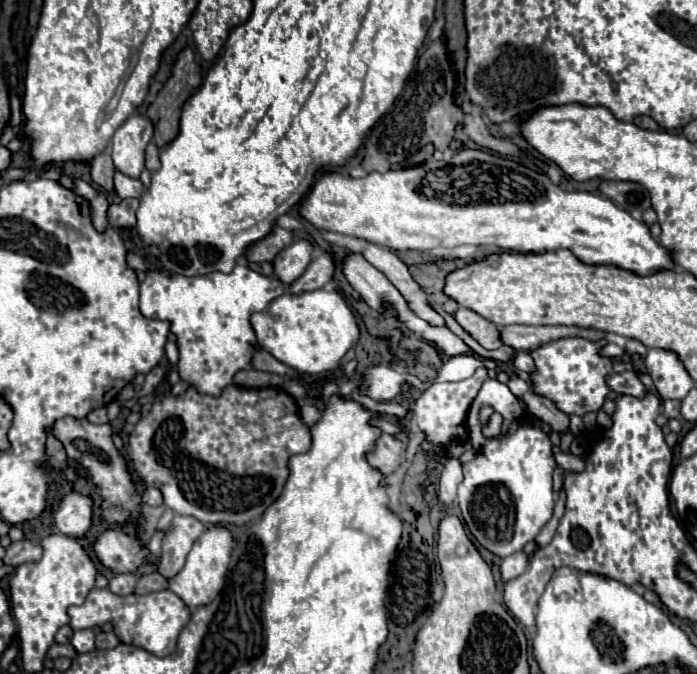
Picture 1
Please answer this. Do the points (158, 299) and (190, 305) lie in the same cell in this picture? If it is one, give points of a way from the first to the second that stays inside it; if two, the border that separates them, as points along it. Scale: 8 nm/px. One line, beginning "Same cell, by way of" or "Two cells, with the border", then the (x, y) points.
Same cell, by way of (174, 300)

